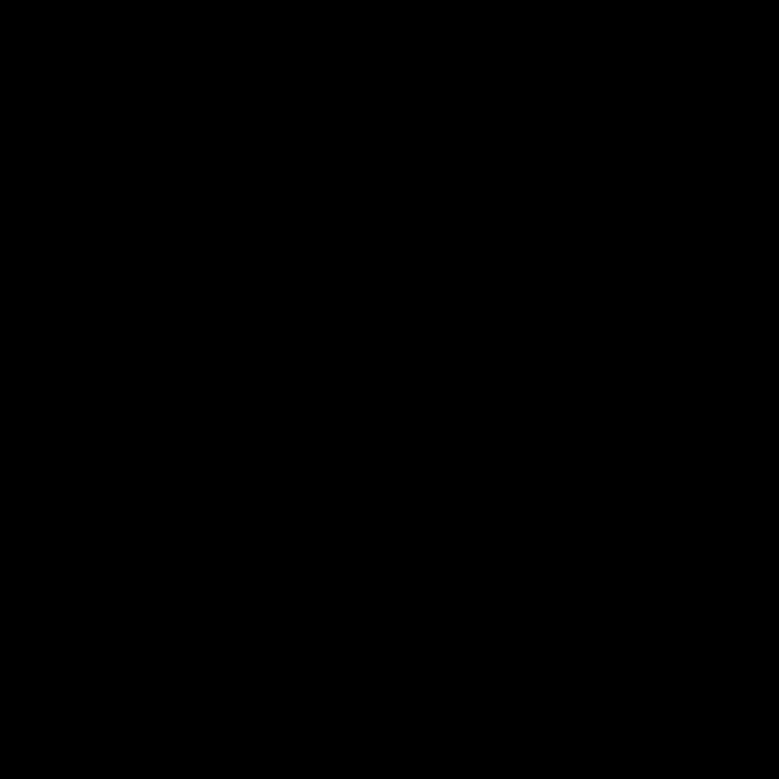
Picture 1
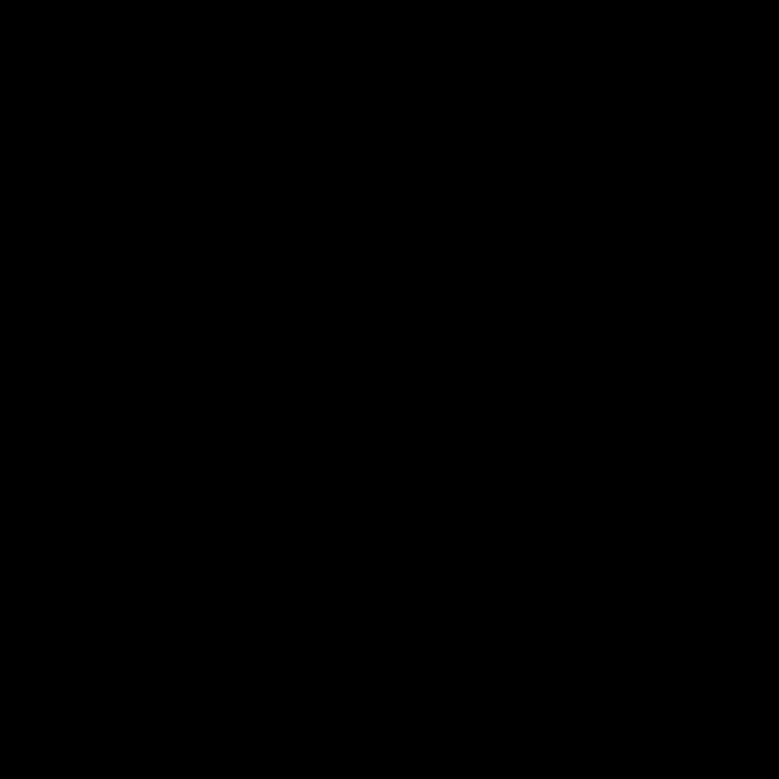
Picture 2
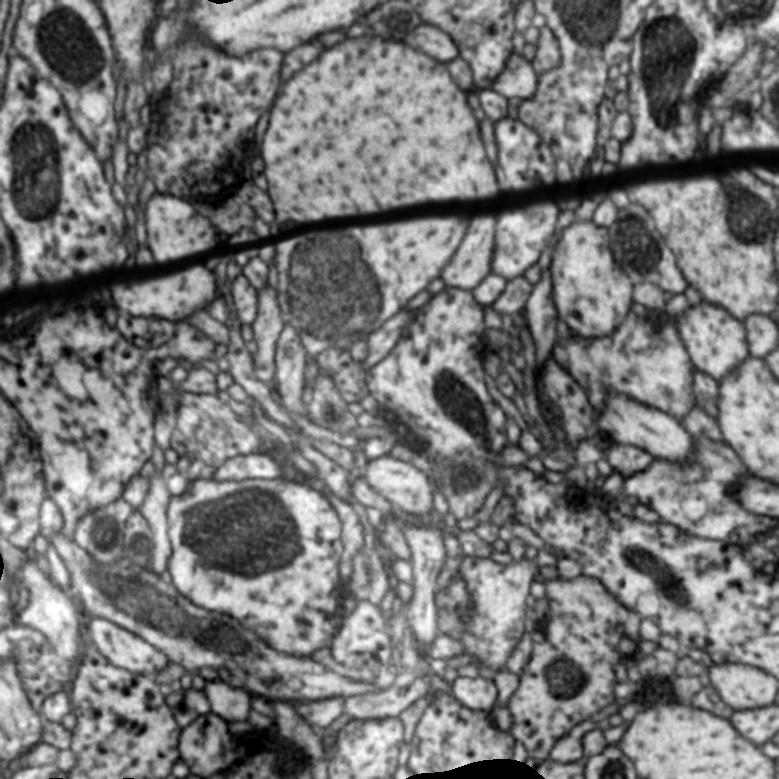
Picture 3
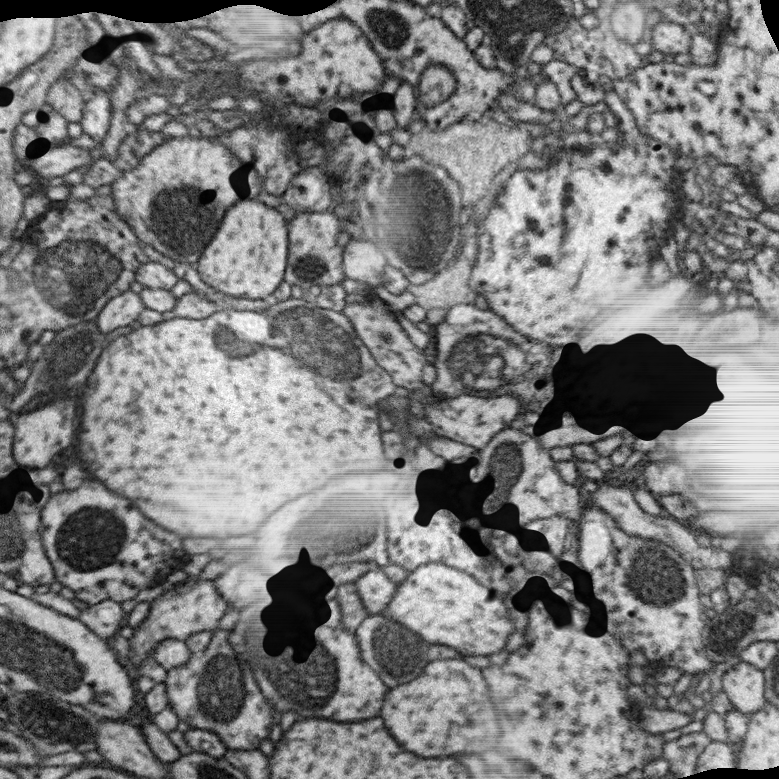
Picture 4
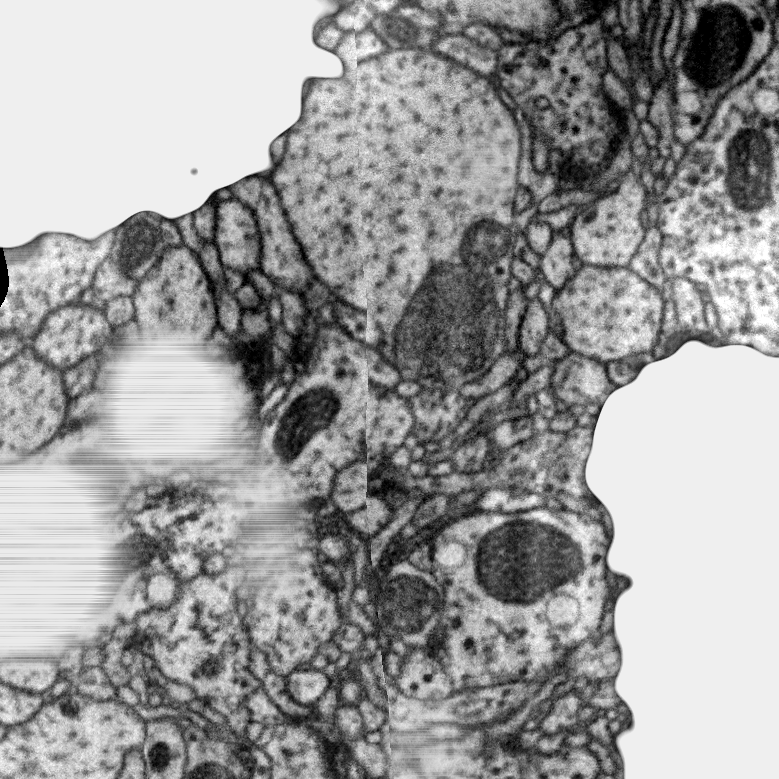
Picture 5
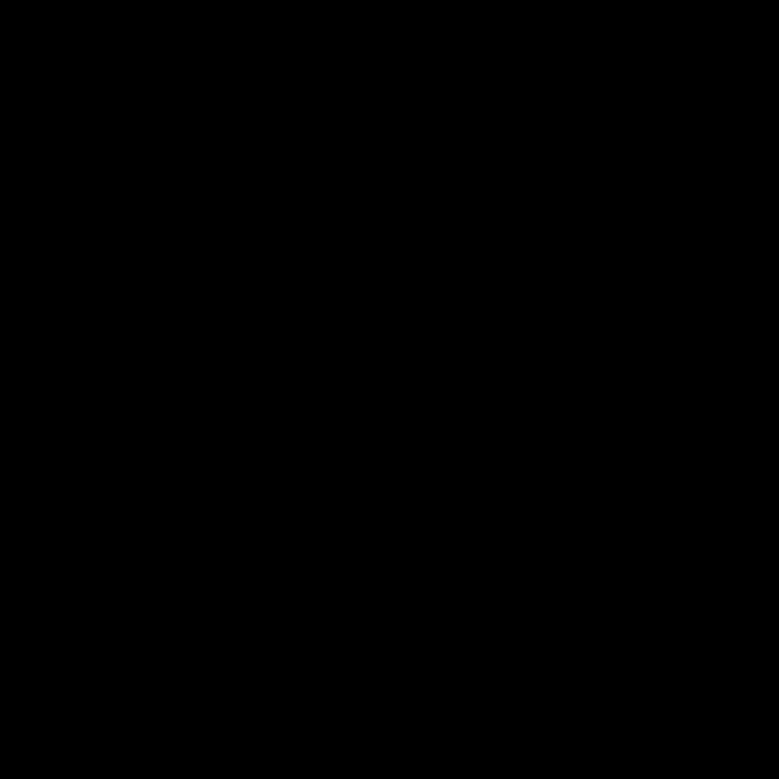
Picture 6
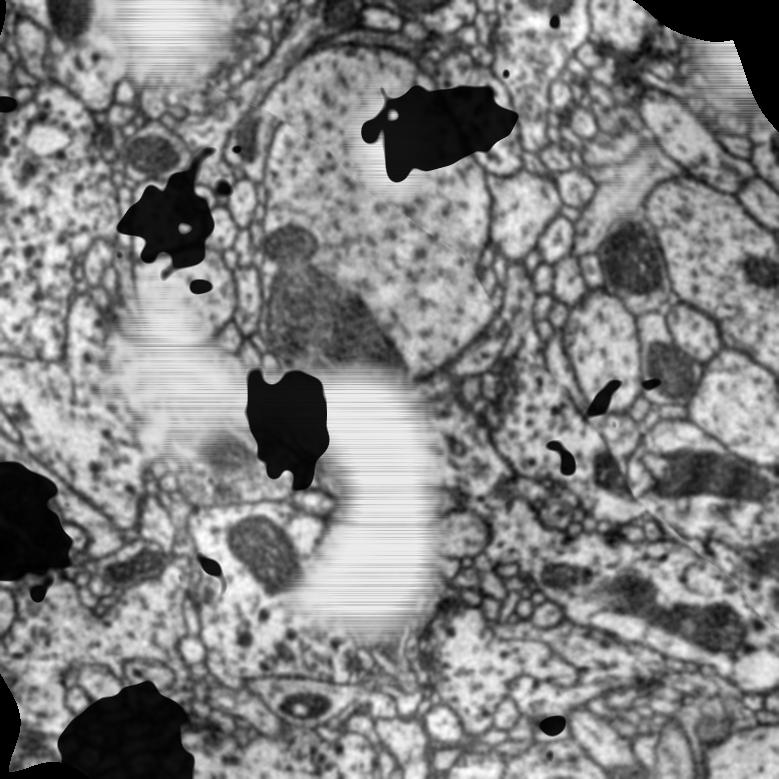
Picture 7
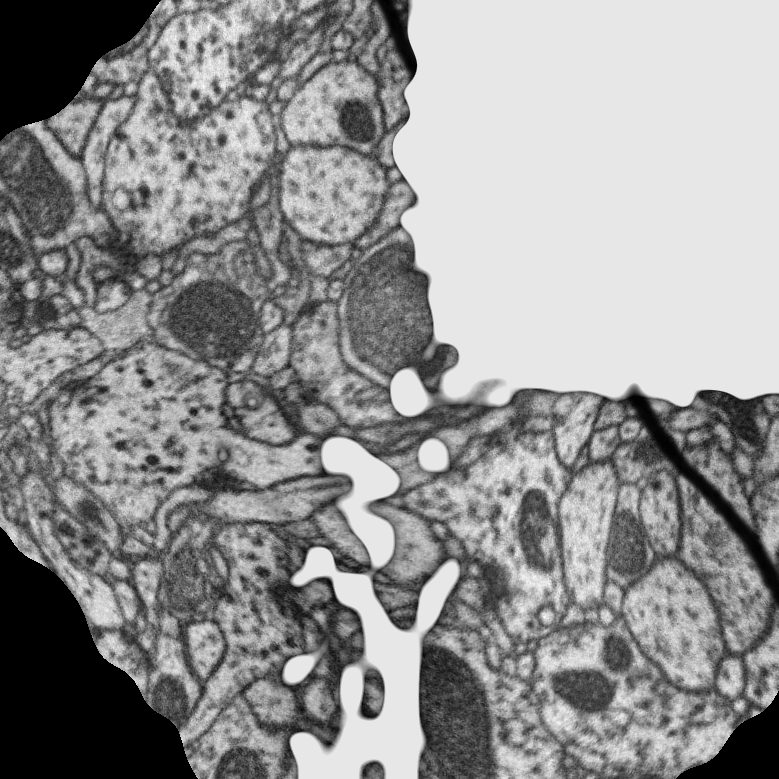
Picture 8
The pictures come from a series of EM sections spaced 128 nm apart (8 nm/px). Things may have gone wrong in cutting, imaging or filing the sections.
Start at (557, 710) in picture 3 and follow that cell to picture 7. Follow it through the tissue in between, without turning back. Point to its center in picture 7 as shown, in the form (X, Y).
(612, 666)

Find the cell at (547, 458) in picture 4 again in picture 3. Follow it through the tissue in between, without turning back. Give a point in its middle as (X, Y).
(412, 492)

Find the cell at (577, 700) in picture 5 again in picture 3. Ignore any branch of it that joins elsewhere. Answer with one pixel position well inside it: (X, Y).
(234, 704)

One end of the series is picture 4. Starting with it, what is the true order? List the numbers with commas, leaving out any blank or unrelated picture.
4, 8, 7, 5, 3

